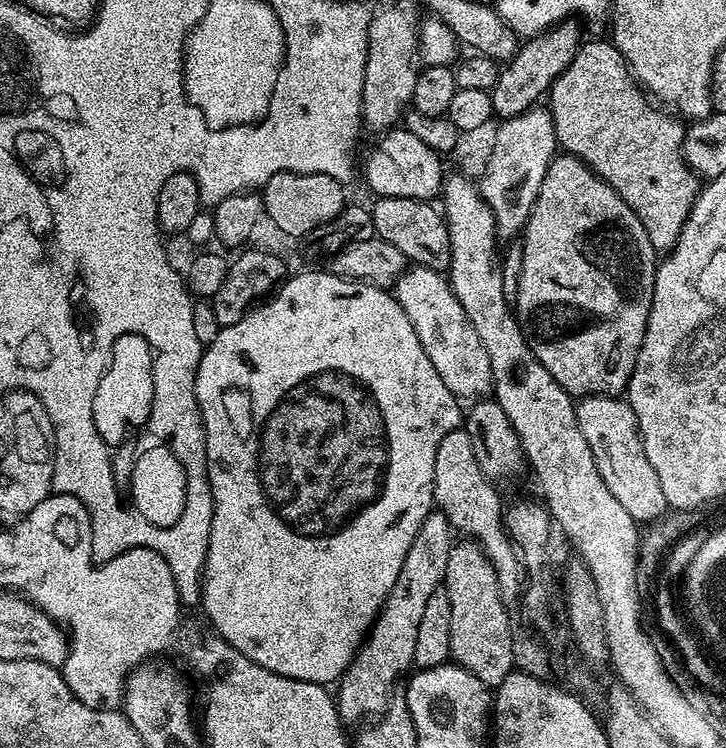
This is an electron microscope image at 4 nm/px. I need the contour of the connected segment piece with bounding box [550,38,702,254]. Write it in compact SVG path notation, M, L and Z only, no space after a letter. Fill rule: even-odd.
M608 38L581 43L570 66L566 66L566 70L562 70L560 77L552 83L551 96L550 111L557 145L567 155L578 157L589 170L618 190L626 206L638 214L638 222L646 226L646 234L657 253L671 252L702 187L701 177L684 160L685 121L649 99L622 54Z

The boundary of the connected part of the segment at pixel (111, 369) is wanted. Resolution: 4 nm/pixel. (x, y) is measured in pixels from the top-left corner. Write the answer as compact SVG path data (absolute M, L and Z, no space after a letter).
M119 336L115 340L104 374L95 390L93 401L94 426L108 447L115 448L116 445L122 443L131 426L143 427L147 423L149 414L152 412L154 360L151 344L148 342L139 339L132 340L129 336Z

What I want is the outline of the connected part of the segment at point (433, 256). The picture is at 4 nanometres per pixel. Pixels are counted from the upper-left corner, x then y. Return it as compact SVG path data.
M381 196L370 208L370 228L377 237L402 250L405 261L422 268L432 268L443 273L450 262L450 234L448 221L435 203L414 198Z

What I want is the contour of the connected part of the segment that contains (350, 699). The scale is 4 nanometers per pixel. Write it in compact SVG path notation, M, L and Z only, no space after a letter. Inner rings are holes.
M439 510L429 512L406 554L406 562L402 562L402 570L398 570L398 582L394 582L359 652L338 681L334 699L336 708L340 711L340 719L345 725L359 725L383 716L393 699L392 687L400 672L413 667L412 655L414 642L418 639L418 625L430 594L434 594L443 585L446 562L453 543L452 523Z

